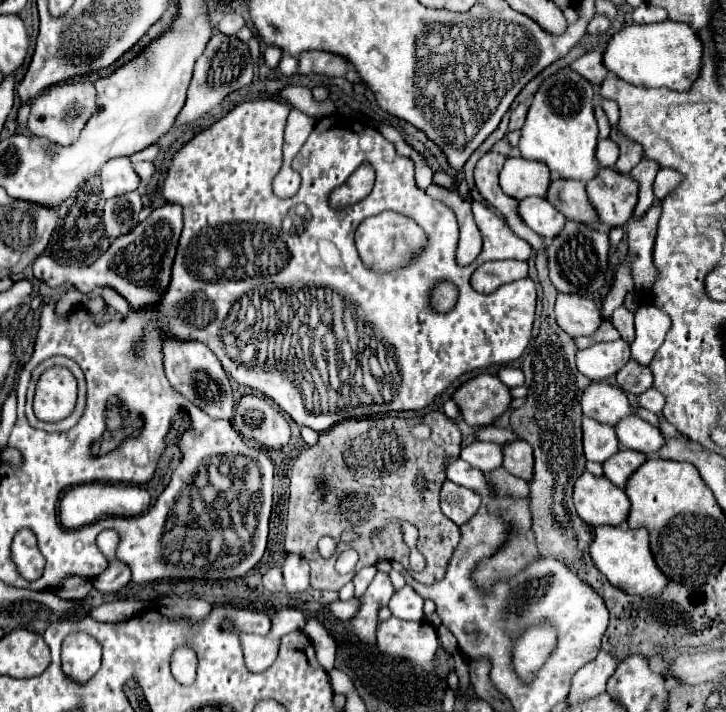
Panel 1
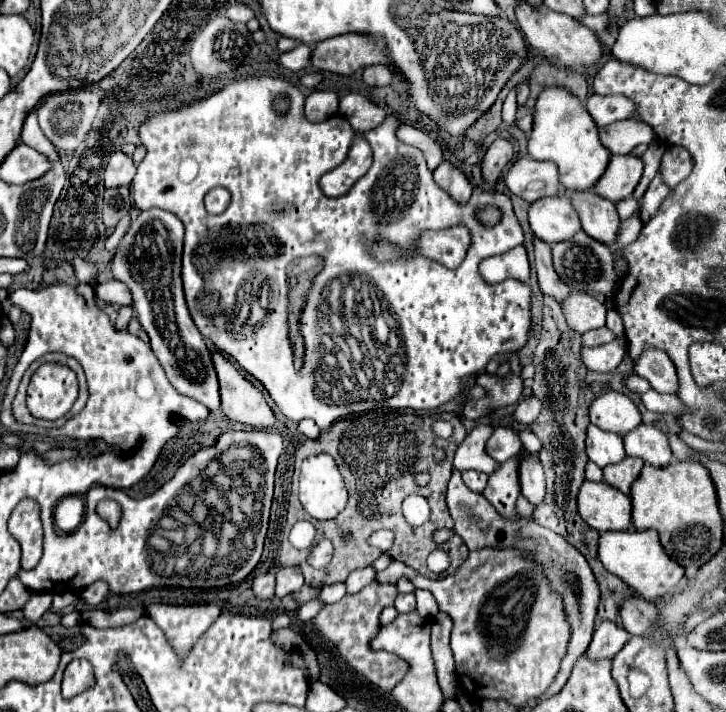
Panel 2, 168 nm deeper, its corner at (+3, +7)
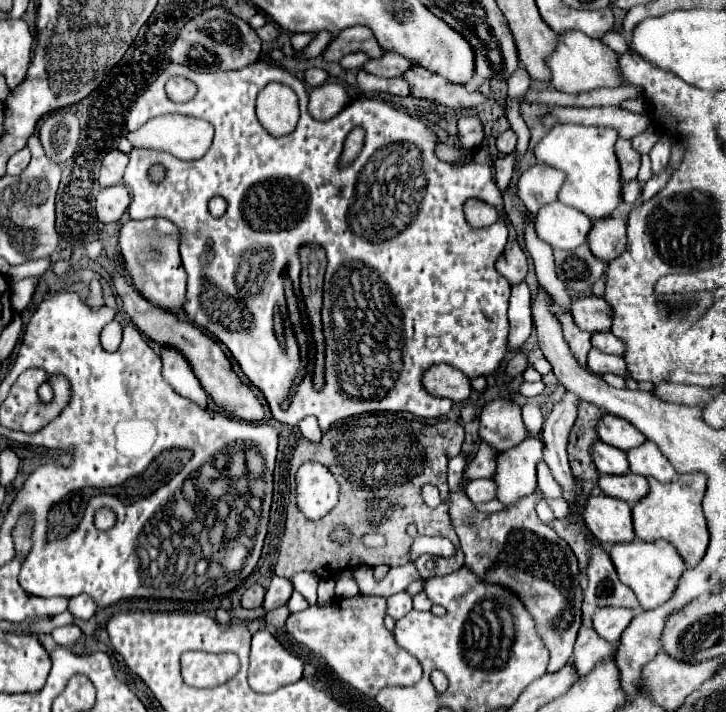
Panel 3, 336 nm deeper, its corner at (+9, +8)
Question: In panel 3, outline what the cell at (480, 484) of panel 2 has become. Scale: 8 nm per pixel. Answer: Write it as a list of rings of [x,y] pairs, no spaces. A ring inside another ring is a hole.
[[[471,480],[467,484],[465,492],[473,504],[491,502],[497,498],[497,484],[495,484],[495,480]]]

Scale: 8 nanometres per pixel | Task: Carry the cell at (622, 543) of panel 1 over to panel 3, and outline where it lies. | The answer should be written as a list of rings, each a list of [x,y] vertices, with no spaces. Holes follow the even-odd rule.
[[[635,540],[633,544],[615,544],[611,546],[609,556],[613,556],[613,564],[617,568],[621,582],[633,590],[643,610],[653,610],[665,604],[667,600],[671,600],[677,582],[687,568],[683,558],[677,554],[677,548],[665,540],[657,540],[657,542]]]

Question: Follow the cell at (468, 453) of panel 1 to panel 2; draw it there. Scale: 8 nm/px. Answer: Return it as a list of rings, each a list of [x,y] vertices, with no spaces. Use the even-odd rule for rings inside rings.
[[[497,427],[489,437],[485,451],[497,463],[505,463],[507,459],[517,457],[521,451],[521,441],[517,437],[517,431],[511,427]]]

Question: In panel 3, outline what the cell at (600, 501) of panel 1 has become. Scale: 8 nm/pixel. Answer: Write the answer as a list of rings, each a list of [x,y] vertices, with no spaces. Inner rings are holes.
[[[611,496],[587,500],[585,524],[601,544],[621,544],[635,540],[629,504]]]

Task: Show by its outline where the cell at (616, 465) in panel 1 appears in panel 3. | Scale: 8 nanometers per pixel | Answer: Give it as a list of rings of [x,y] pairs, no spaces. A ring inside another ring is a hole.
[[[629,474],[629,476],[599,476],[599,488],[603,494],[623,500],[629,506],[643,500],[649,492],[649,484],[643,476]]]

